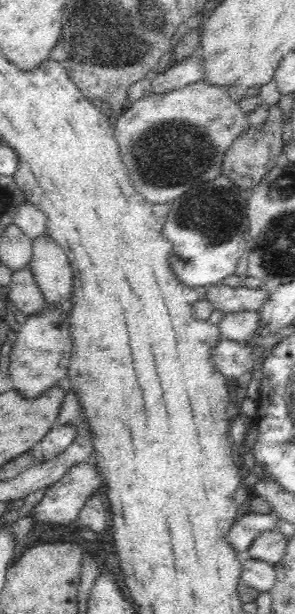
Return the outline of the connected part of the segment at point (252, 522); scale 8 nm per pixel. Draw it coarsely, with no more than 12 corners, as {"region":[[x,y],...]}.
{"region":[[246,513],[228,531],[240,556],[264,531],[274,531],[274,513]]}

